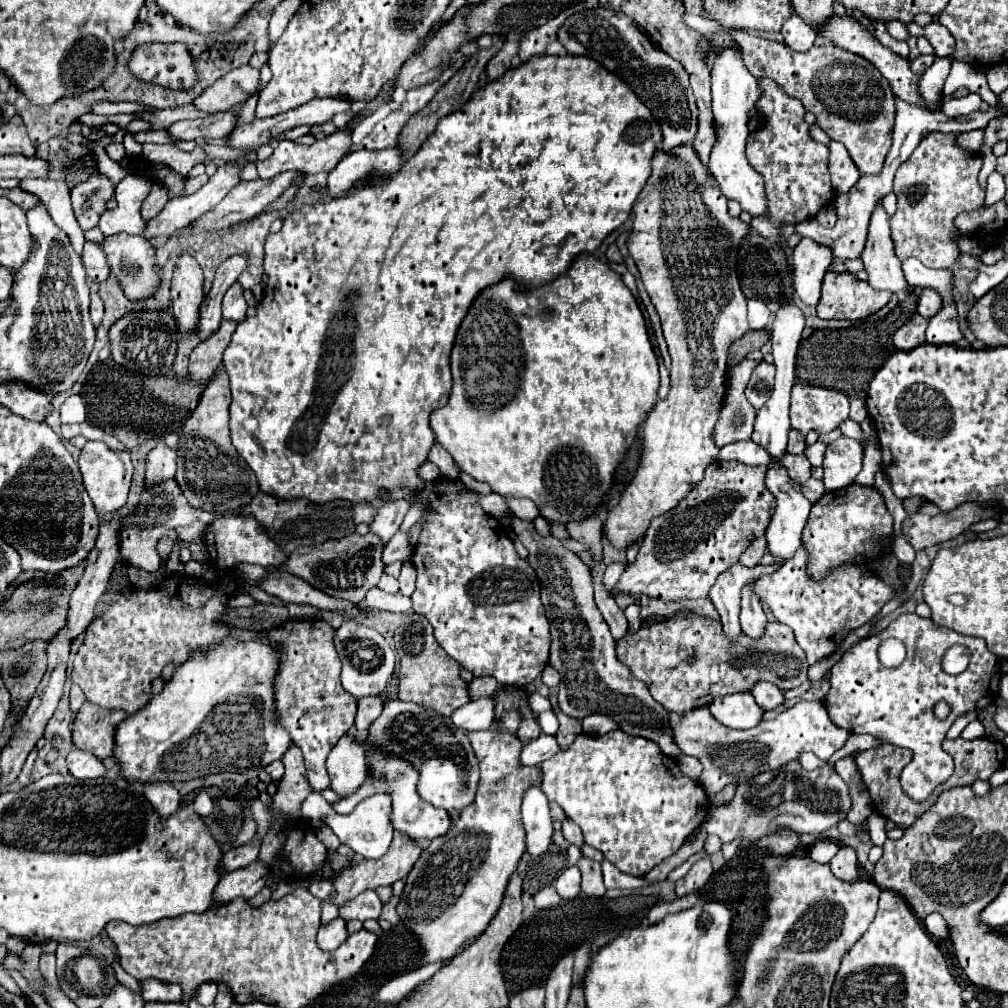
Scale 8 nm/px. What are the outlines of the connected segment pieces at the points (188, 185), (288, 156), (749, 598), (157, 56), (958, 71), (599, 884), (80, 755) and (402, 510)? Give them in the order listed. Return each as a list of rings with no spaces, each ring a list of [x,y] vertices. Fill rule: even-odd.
[[[206,174],[196,176],[196,178],[186,178],[186,182],[184,182],[184,194],[192,194],[192,192],[196,192],[198,188],[202,188],[202,186],[206,184],[206,180],[208,180]]]
[[[344,128],[344,130],[338,130],[334,132],[332,136],[324,138],[324,140],[316,140],[312,146],[300,146],[292,140],[286,140],[282,138],[276,148],[274,148],[274,154],[266,160],[260,160],[256,162],[256,168],[258,168],[258,178],[260,180],[270,180],[274,178],[276,174],[280,172],[286,172],[286,170],[302,170],[306,174],[316,174],[316,172],[330,172],[332,168],[336,168],[336,164],[348,154],[350,146],[352,146],[352,140],[350,140],[350,134],[352,134],[352,128]]]
[[[746,584],[746,588],[742,590],[742,610],[740,610],[740,622],[742,622],[742,632],[750,638],[760,638],[764,636],[768,618],[762,610],[762,602],[756,598],[756,594],[752,594],[752,584]]]
[[[150,44],[132,52],[130,70],[144,82],[186,90],[194,84],[194,66],[182,44]]]
[[[954,62],[950,76],[944,84],[944,96],[950,98],[958,88],[968,88],[970,92],[980,94],[980,98],[984,102],[988,102],[990,107],[995,107],[997,104],[996,94],[988,88],[986,74],[980,68],[974,68],[974,66],[964,64],[964,62]]]
[[[580,856],[578,864],[576,864],[582,872],[582,892],[588,894],[588,896],[604,896],[606,888],[604,888],[604,882],[602,882],[602,870],[600,870],[600,864],[590,860],[590,858],[584,858]]]
[[[72,750],[68,754],[68,770],[74,778],[78,780],[88,780],[88,778],[98,778],[106,774],[106,768],[102,764],[100,758],[96,758],[90,752],[82,752],[82,750]]]
[[[390,502],[390,504],[382,504],[374,516],[374,520],[370,522],[370,532],[376,534],[380,538],[382,544],[388,544],[390,538],[398,532],[402,518],[406,516],[408,506],[406,502]]]

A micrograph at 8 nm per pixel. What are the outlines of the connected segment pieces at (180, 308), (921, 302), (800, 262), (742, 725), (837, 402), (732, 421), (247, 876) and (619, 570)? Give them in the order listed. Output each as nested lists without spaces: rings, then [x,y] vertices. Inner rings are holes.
[[[188,254],[180,256],[170,280],[170,302],[180,332],[192,330],[198,322],[198,308],[204,300],[202,282],[204,276],[198,262]]]
[[[924,288],[918,296],[918,306],[916,306],[920,316],[932,318],[938,312],[938,306],[942,306],[942,298],[938,298],[938,292],[930,290],[930,288]]]
[[[802,238],[792,250],[792,268],[794,268],[794,288],[800,300],[808,306],[816,306],[820,300],[820,286],[824,274],[832,264],[830,246],[818,244],[816,240]]]
[[[740,692],[716,698],[710,704],[710,712],[720,724],[736,730],[746,730],[760,722],[764,710],[758,708],[750,692]]]
[[[796,384],[792,388],[790,420],[792,428],[802,434],[808,434],[810,430],[826,434],[838,428],[838,424],[848,418],[848,412],[850,400],[842,392],[806,384]]]
[[[744,360],[730,370],[730,386],[728,386],[726,402],[718,426],[714,428],[714,442],[718,442],[718,446],[738,442],[738,440],[750,440],[756,410],[746,400],[744,388],[756,364],[758,360]]]
[[[252,862],[246,868],[238,868],[220,878],[214,888],[214,904],[224,906],[236,898],[252,898],[266,884],[268,868],[262,862]]]
[[[612,562],[606,568],[606,572],[604,572],[604,584],[606,584],[608,592],[610,592],[610,586],[614,586],[614,580],[618,580],[624,574],[624,570],[626,570],[626,564],[624,562]]]

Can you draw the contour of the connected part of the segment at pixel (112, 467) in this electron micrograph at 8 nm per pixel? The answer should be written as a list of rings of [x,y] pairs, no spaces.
[[[90,440],[84,444],[80,458],[78,458],[78,468],[82,474],[84,488],[96,508],[96,512],[106,514],[122,508],[126,504],[126,496],[130,490],[130,478],[132,478],[132,460],[128,452],[122,450],[110,450],[104,442]]]

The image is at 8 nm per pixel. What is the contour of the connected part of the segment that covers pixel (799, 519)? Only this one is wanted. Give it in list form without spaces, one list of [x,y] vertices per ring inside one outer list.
[[[770,464],[770,470],[766,474],[766,484],[770,488],[770,492],[774,492],[776,496],[776,510],[772,514],[772,522],[766,530],[766,542],[768,542],[768,552],[774,556],[776,562],[786,562],[794,556],[794,552],[798,550],[798,546],[802,544],[802,530],[806,526],[808,520],[808,512],[810,512],[810,502],[804,498],[800,486],[796,482],[792,482],[792,478],[788,476],[786,468],[782,466],[774,466]]]

